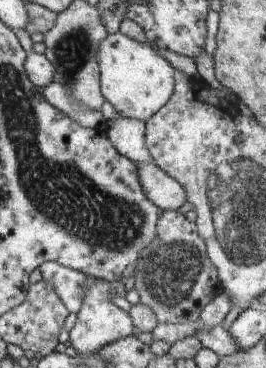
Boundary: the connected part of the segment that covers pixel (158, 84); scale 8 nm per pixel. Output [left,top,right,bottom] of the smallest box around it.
[97,31,176,123]

